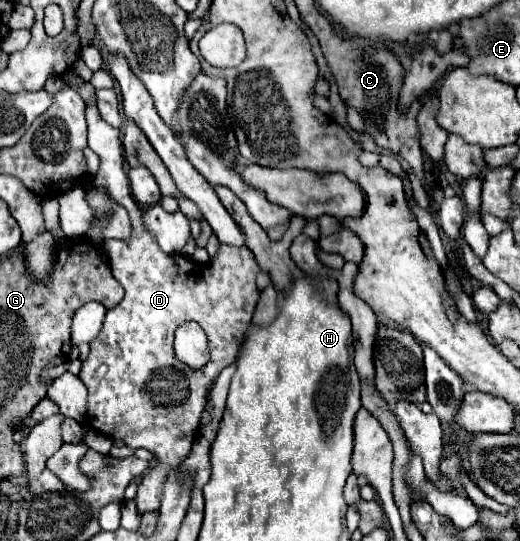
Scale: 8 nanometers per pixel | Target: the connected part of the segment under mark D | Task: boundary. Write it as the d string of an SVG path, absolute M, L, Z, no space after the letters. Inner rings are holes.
M90 102L86 106L86 120L88 146L100 156L100 170L94 184L104 186L128 210L132 220L130 240L104 242L110 254L112 276L124 286L126 296L116 308L106 312L104 326L90 342L90 354L82 362L80 380L88 388L88 424L114 440L122 440L130 448L146 448L154 454L156 464L144 474L138 486L136 506L140 514L158 512L164 476L190 456L210 384L222 368L234 362L240 340L252 324L252 314L260 298L256 286L258 264L246 246L220 244L216 258L206 264L162 252L140 220L140 206L122 170L120 130L106 124L96 104ZM186 320L196 320L210 342L210 360L198 372L190 372L174 356L174 330Z

